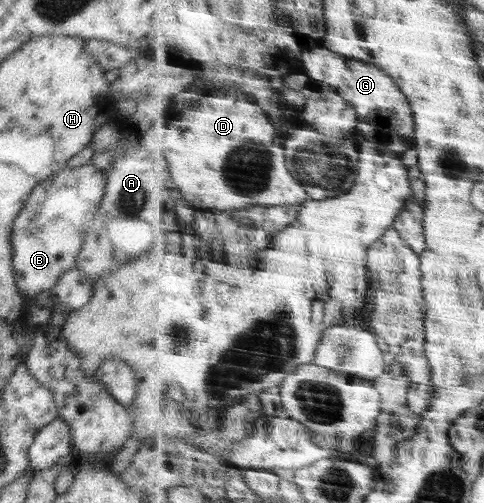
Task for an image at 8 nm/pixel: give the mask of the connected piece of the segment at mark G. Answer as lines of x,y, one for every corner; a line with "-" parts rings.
312,44
308,48
310,48
308,52
304,50
303,66
308,66
314,84
325,82
334,87
338,94
347,98
352,106
356,106
356,110
360,110
362,122
374,116
379,116
388,124
396,120
396,126
392,125
394,132
414,140
414,144
417,144
415,110
407,94
391,74
370,62
364,62
346,54
338,54
323,44

